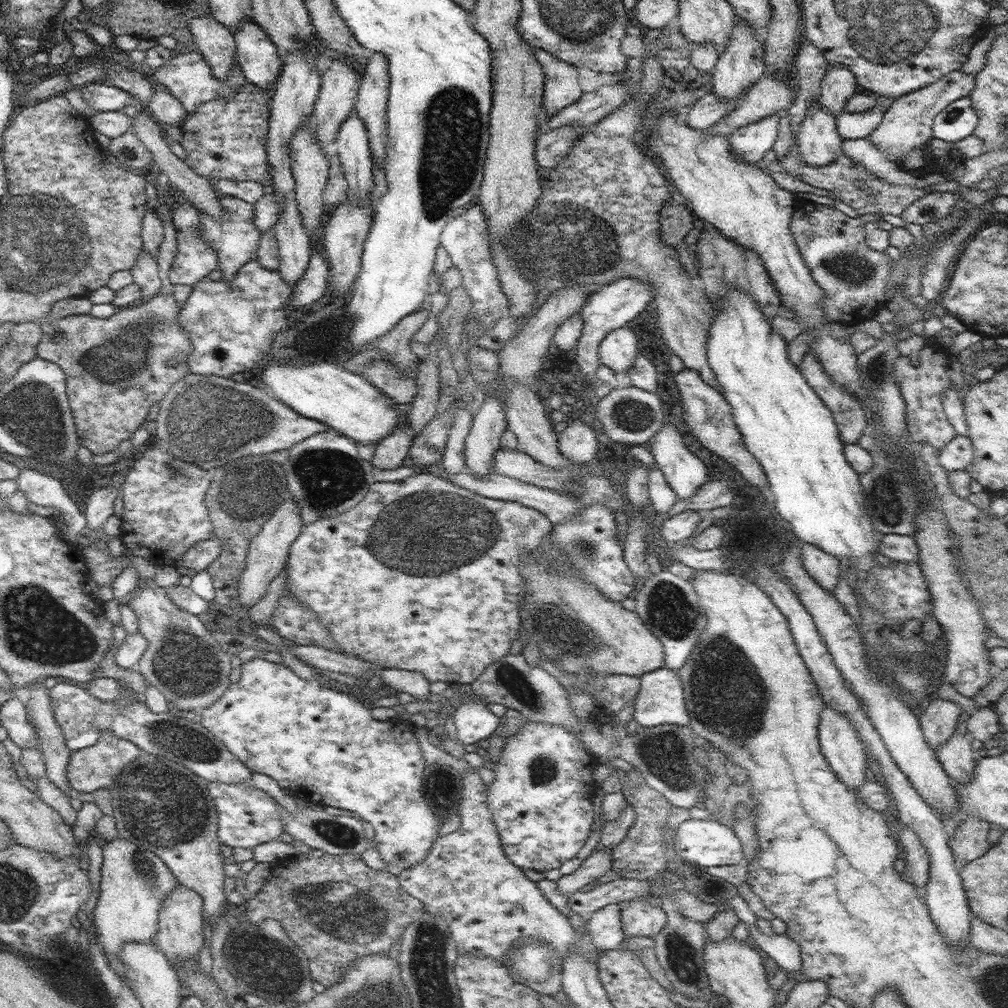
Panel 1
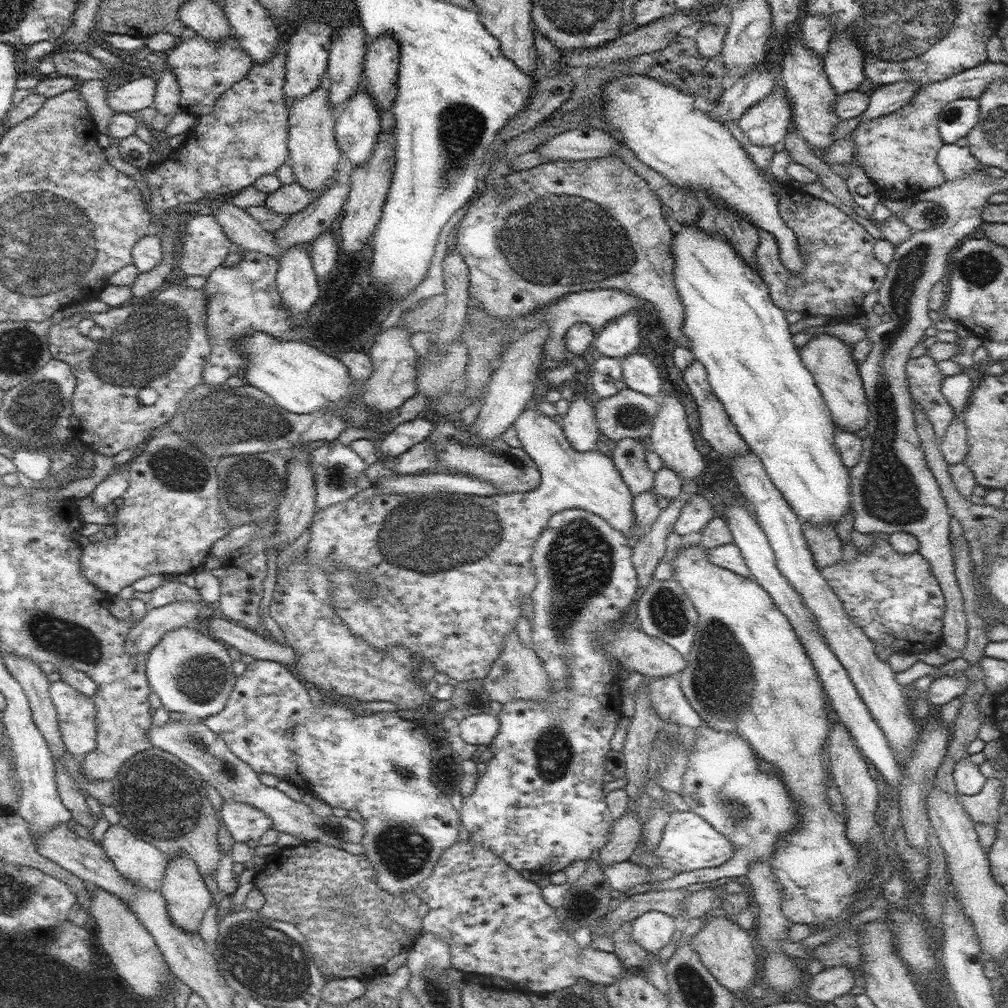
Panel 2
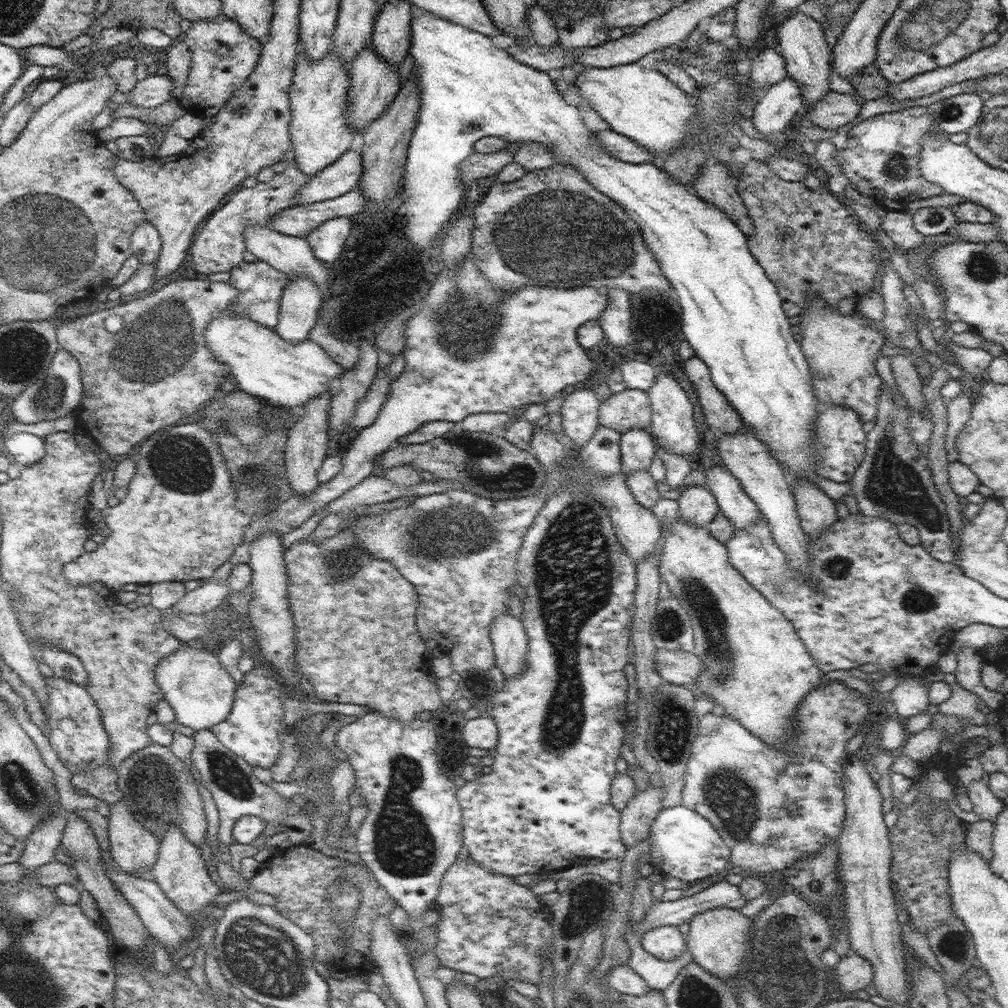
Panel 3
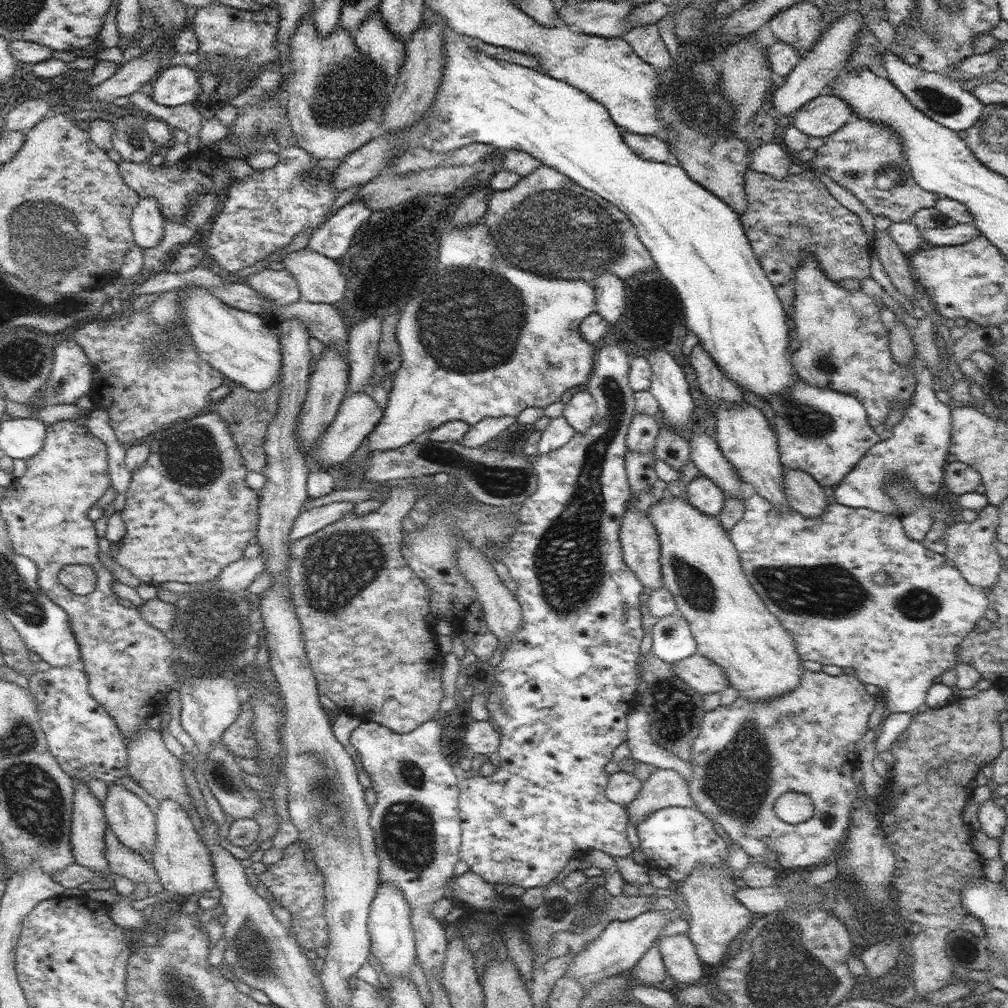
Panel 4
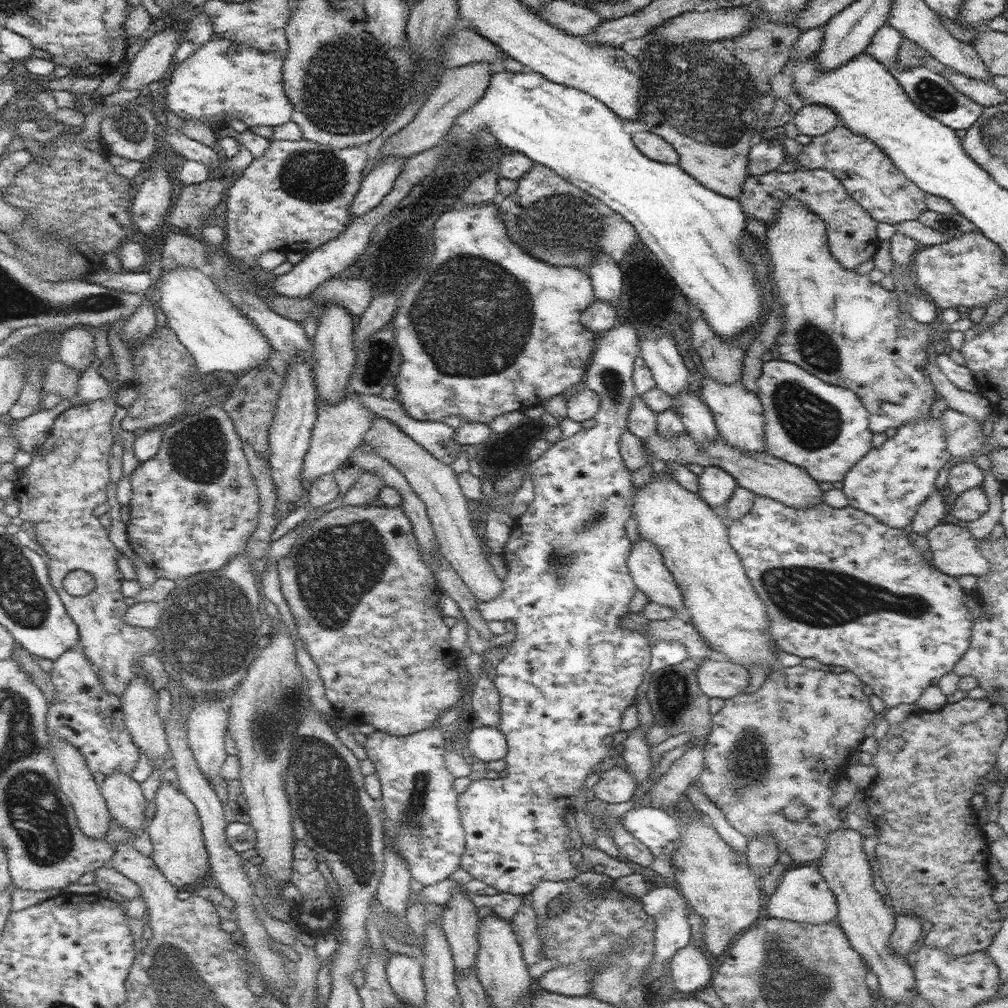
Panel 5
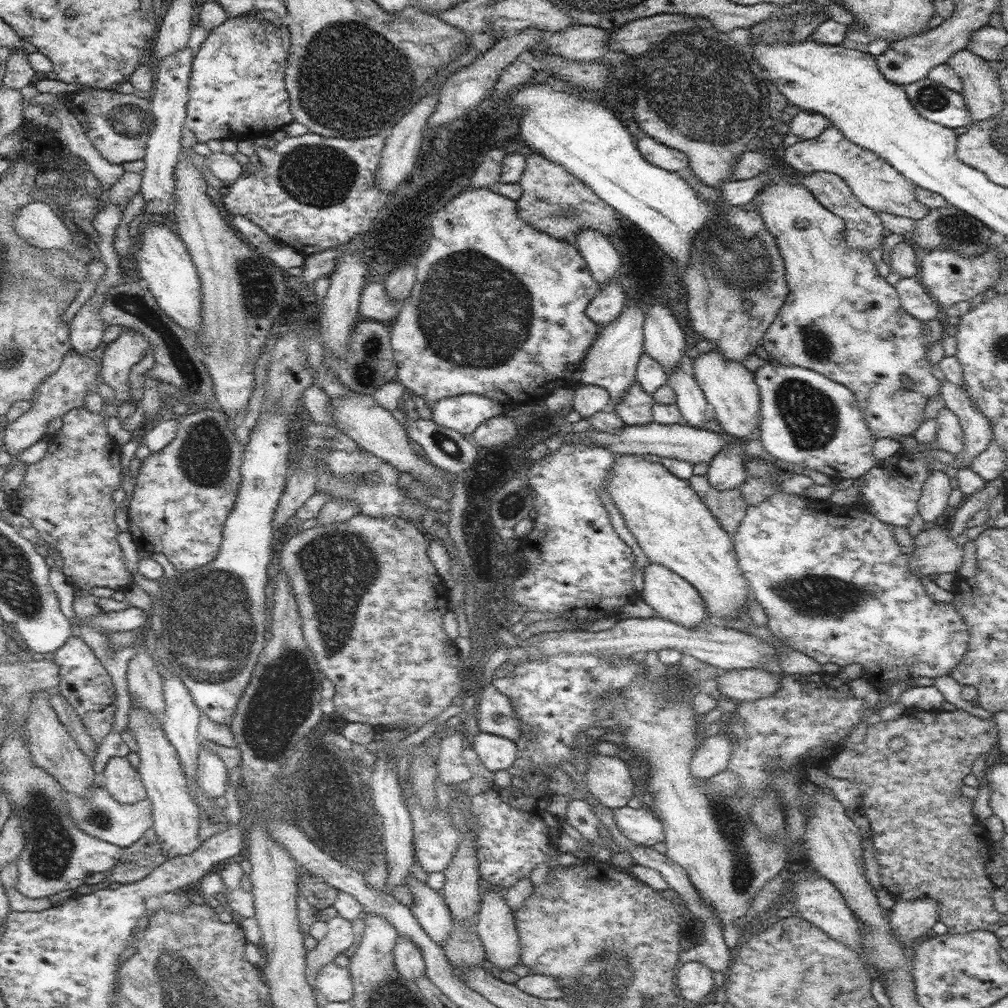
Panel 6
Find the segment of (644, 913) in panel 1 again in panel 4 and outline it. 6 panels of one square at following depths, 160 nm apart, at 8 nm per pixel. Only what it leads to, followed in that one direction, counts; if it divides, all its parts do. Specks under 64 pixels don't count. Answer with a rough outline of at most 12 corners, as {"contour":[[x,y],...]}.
{"contour":[[688,934],[663,936],[667,972],[678,983],[704,978]]}

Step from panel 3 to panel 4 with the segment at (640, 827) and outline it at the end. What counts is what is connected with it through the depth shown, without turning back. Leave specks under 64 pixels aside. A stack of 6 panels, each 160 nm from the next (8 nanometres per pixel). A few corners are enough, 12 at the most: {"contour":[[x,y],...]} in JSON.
{"contour":[[657,768],[629,802],[637,826],[670,806],[695,807],[689,784]]}

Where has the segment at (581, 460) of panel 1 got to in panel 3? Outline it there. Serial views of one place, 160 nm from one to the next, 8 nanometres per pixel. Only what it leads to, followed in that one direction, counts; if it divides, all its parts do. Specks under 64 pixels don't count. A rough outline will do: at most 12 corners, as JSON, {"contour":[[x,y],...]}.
{"contour":[[592,389],[563,400],[566,441],[583,447],[596,432],[601,400]]}

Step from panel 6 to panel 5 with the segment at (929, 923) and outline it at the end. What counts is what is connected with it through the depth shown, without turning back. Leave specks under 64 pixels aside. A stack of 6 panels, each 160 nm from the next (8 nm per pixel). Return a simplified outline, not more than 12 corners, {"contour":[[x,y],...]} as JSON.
{"contour":[[896,914],[890,937],[896,955],[906,957],[920,943],[923,921]]}

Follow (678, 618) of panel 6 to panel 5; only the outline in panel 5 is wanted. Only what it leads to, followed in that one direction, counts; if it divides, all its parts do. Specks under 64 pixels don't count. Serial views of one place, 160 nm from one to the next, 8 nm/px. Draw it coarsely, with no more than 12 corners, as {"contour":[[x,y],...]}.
{"contour":[[642,536],[627,567],[650,602],[684,610],[683,592]]}

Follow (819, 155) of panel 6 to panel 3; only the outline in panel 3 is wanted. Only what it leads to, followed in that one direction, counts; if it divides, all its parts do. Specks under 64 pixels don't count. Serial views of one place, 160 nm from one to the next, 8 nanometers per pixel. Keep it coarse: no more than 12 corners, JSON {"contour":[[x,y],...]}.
{"contour":[[929,106],[872,116],[837,152],[850,184],[884,210],[944,194],[920,173]]}

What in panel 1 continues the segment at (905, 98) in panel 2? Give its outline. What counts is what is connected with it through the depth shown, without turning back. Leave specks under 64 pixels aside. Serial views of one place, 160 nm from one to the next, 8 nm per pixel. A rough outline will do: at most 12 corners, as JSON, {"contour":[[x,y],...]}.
{"contour":[[877,95],[867,111],[836,116],[840,138],[868,138],[895,98]]}

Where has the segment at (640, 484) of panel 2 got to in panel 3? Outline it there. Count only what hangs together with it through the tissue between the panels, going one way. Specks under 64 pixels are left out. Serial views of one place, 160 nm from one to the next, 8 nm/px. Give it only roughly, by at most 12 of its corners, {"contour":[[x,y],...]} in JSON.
{"contour":[[648,428],[621,434],[623,473],[648,469],[657,440]]}

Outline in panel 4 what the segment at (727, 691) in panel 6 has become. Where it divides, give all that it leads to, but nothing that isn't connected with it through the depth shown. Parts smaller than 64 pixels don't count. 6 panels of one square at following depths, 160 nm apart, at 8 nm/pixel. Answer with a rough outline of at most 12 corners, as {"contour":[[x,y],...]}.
{"contour":[[700,654],[674,674],[701,695],[728,689],[724,670]]}

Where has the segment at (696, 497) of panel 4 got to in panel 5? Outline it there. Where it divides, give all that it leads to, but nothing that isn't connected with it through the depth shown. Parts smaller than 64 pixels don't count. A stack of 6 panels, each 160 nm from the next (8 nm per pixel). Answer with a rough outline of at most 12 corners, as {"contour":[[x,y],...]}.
{"contour":[[710,465],[699,474],[696,493],[725,517],[738,486],[726,469]]}

